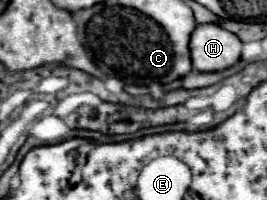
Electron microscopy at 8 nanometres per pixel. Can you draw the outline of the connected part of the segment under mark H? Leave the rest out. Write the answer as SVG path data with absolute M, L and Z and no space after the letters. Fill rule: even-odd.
M199 24L191 34L191 60L199 72L227 70L241 58L243 42L219 24Z

